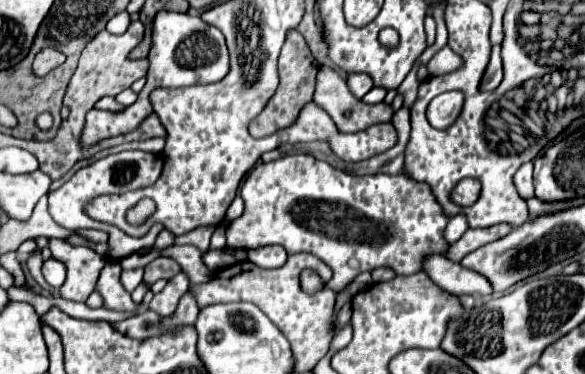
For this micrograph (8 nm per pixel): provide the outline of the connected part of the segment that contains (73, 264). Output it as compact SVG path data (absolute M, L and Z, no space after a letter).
M51 239L49 249L53 259L61 261L67 269L67 279L59 289L61 297L69 301L85 301L93 293L99 271L107 259L89 247L75 247L65 239Z

